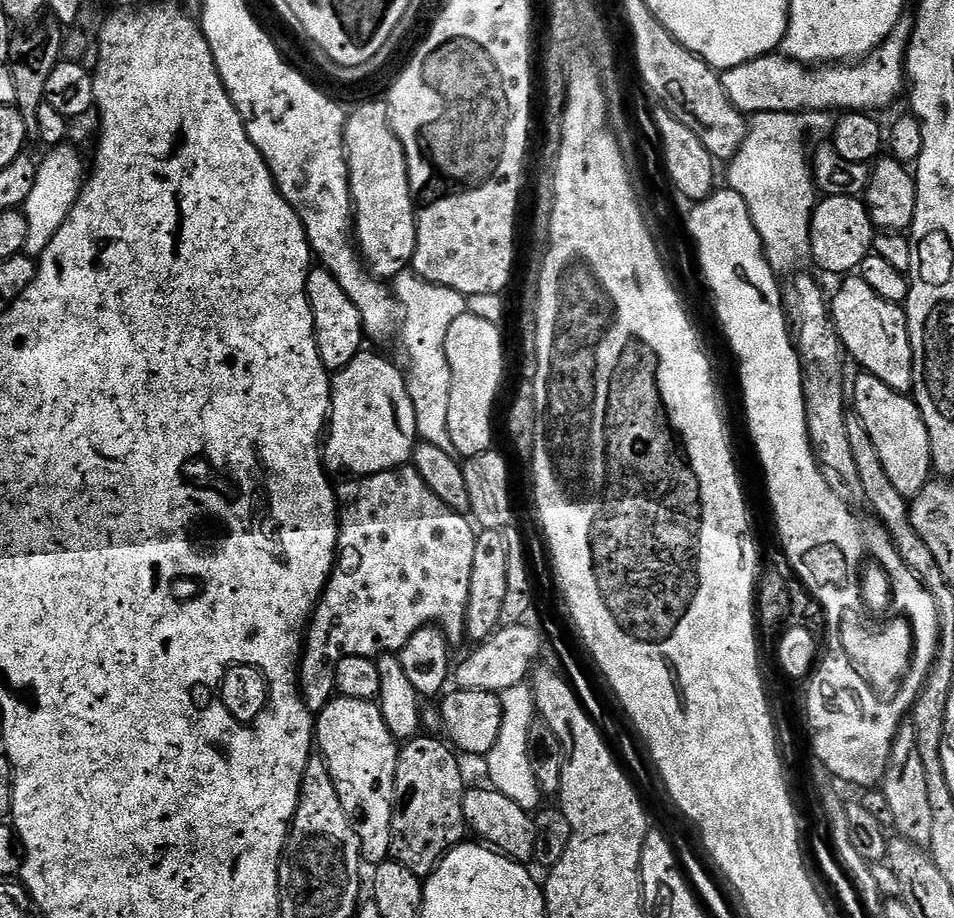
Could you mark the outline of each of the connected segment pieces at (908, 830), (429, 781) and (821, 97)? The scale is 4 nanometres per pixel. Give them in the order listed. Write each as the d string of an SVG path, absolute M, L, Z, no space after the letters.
M911 722L901 723L900 729L890 750L888 769L882 781L884 804L892 815L892 824L899 835L906 840L925 846L932 842L932 823L934 818L930 811L930 793L926 787L926 765L922 762L922 750L918 748L918 734Z
M421 734L413 740L405 740L396 758L391 859L397 860L406 866L406 870L421 878L431 876L440 865L440 859L461 843L466 833L462 810L466 783L464 772L460 769L461 757L447 743L444 745L436 739L440 738Z
M902 22L890 33L880 47L861 62L838 62L829 66L809 66L799 64L783 54L759 56L742 66L727 69L721 75L720 81L734 106L745 114L758 112L823 112L828 108L840 110L876 110L872 108L888 108L900 95L906 92L906 57L908 41L912 38L912 24Z

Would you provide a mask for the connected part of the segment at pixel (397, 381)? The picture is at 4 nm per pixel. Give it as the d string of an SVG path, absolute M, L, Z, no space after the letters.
M369 350L361 351L346 367L331 377L332 411L326 428L326 443L322 448L322 459L329 473L348 472L349 477L373 476L405 467L413 459L418 443L414 402L408 393L405 373L400 372L388 360L375 356Z

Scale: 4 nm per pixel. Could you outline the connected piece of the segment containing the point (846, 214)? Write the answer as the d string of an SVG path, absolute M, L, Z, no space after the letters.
M824 196L813 215L813 259L824 272L852 274L873 251L874 225L867 203L855 196Z

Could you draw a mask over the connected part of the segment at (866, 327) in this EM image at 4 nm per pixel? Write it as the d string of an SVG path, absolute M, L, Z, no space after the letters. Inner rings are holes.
M858 274L849 275L840 284L840 289L830 300L832 310L832 323L836 325L838 334L844 343L844 349L853 361L861 365L863 371L874 374L890 386L890 390L898 390L905 394L911 393L914 388L914 366L912 365L912 343L910 342L910 330L908 329L907 311L899 304L886 302L882 294L877 294L869 283L865 282Z

